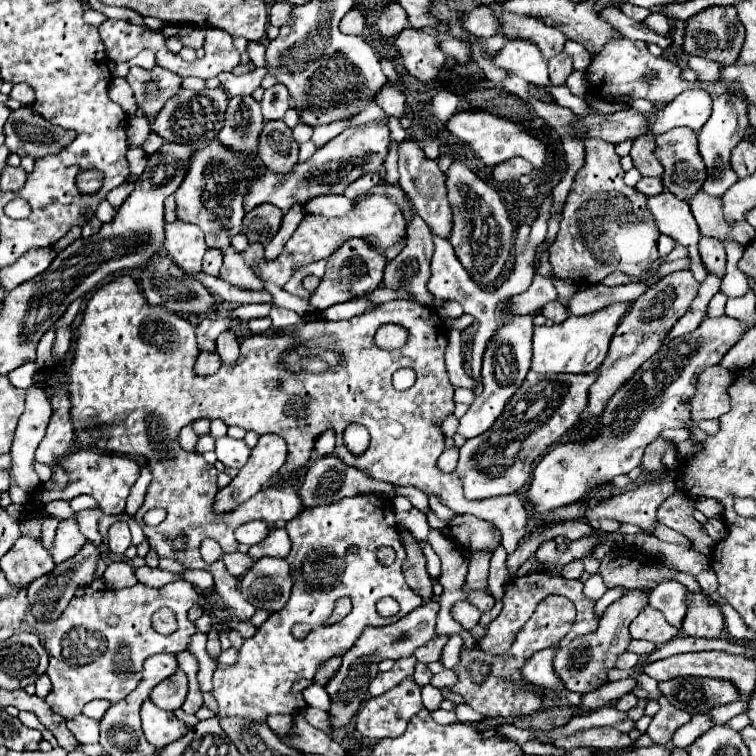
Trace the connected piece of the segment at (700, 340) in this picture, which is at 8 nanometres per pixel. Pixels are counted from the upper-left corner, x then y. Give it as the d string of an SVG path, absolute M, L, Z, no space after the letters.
M729 316L721 318L705 318L697 330L679 336L677 340L669 340L669 344L663 344L661 350L653 356L653 360L647 360L635 376L609 400L603 416L599 418L599 432L595 438L585 440L585 442L569 442L569 444L557 444L541 458L541 462L533 470L533 480L529 486L529 504L533 506L532 515L528 518L528 524L535 520L540 520L545 516L545 512L551 512L553 508L561 508L567 504L573 504L581 500L593 486L601 486L607 480L619 476L619 474L629 474L633 468L641 464L643 450L647 448L649 442L653 442L665 428L685 428L691 420L689 410L691 410L691 398L695 396L695 384L697 376L713 366L719 364L719 360L725 356L725 352L741 340L745 334L745 326L739 320L733 320Z

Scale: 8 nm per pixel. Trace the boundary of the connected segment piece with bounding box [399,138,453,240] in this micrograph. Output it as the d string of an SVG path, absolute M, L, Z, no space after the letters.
M405 140L399 144L399 186L413 202L417 214L427 222L427 226L441 238L449 240L451 228L453 228L453 212L447 200L447 188L445 188L445 174L439 170L435 160L427 160L423 156L421 146L415 140Z

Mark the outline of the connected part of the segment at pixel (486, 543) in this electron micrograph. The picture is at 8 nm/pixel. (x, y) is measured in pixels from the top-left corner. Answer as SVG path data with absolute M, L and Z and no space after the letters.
M430 510L427 520L431 528L438 528L463 550L468 550L471 545L471 552L493 552L501 544L501 532L493 524L471 514L455 514L451 520L441 521L435 512Z

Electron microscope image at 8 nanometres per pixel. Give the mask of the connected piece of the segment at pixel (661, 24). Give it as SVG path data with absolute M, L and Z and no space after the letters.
M649 14L645 18L645 26L651 28L653 32L659 32L661 36L665 36L669 32L669 18L663 14Z

